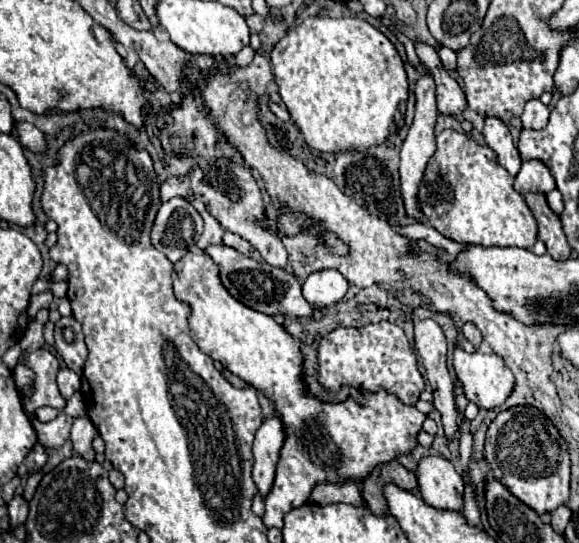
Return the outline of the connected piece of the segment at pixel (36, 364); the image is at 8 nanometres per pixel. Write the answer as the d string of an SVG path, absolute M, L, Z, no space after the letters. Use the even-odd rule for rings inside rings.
M39 348L37 352L31 352L27 356L25 364L35 372L35 394L25 402L25 410L33 412L41 406L63 410L67 400L63 398L55 382L59 360L47 348Z

